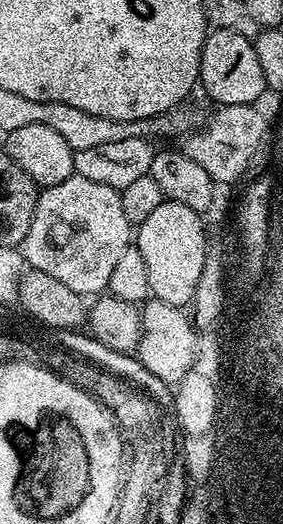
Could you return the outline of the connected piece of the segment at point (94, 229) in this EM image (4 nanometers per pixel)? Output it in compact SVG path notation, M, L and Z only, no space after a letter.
M73 173L63 184L46 186L38 193L23 255L32 269L55 276L71 292L97 296L108 287L115 263L130 244L131 227L127 216L123 216L119 191Z

